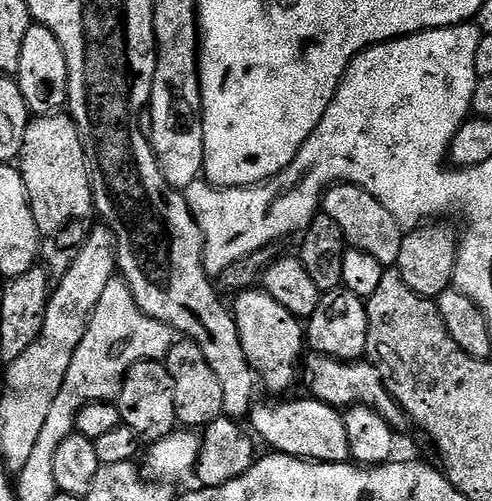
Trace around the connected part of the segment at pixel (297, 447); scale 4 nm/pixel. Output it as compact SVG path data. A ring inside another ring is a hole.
M311 397L303 398L272 401L276 403L257 402L250 412L255 438L261 444L269 443L273 452L295 459L311 459L313 463L349 462L352 457L350 440L346 437L346 421L341 408L331 407Z

